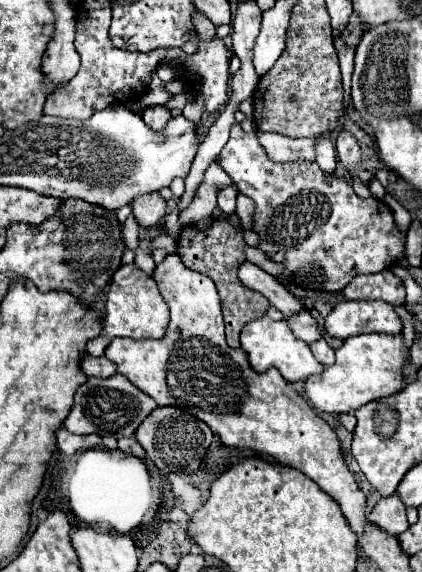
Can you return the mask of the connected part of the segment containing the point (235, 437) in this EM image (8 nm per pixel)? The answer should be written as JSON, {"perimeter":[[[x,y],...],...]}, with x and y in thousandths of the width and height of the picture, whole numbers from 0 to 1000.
{"perimeter":[[[422,444],[393,448],[360,476],[360,486],[403,538],[398,584],[379,594],[270,591],[251,608],[251,626],[379,710],[436,713],[483,734],[536,780],[635,794],[664,811],[720,825],[758,857],[801,878],[834,927],[858,937],[872,916],[867,867],[844,832],[820,815],[796,755],[725,706],[654,643],[611,654],[597,647],[573,612],[550,612],[536,601],[507,493],[441,469]]]}

